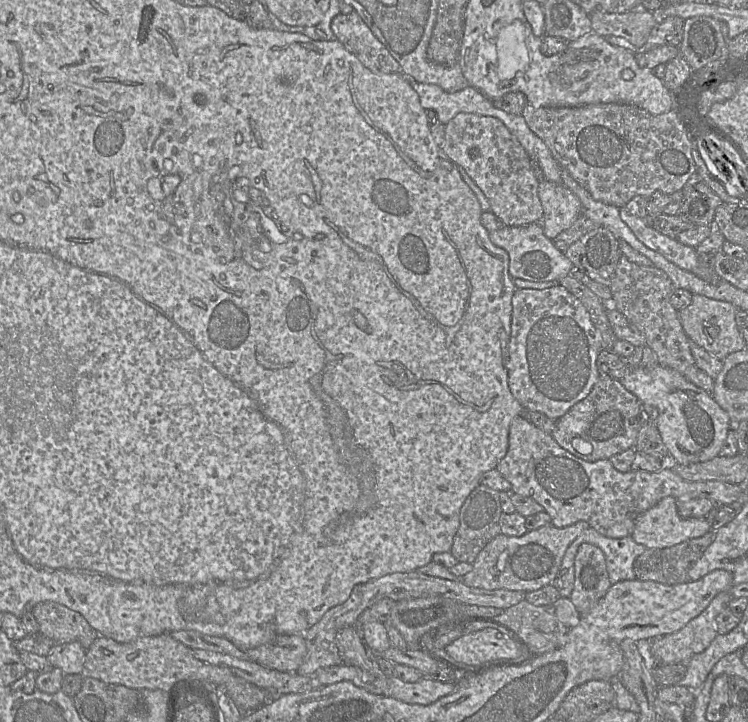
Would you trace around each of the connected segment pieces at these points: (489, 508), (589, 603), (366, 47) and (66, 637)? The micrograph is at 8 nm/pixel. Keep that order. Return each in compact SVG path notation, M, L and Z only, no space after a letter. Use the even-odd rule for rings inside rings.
M480 484L468 495L460 509L460 524L450 551L458 562L472 564L486 544L501 533L500 517L502 513L500 491Z
M590 543L579 546L575 556L575 581L570 596L580 615L586 615L612 585L603 551Z
M356 11L335 16L331 22L331 29L334 39L373 73L400 72L400 64L375 37Z
M53 601L38 603L32 608L40 633L55 644L77 641L89 649L99 633L78 612Z

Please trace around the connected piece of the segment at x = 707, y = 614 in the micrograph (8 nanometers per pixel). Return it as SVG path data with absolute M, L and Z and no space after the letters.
M729 591L718 593L708 607L681 630L651 640L651 652L658 664L687 664L689 660L707 649L718 636L716 617L726 608L732 595Z

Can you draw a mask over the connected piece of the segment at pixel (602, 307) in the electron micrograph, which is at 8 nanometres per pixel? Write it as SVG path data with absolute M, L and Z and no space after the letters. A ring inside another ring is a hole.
M573 273L560 278L558 283L565 287L585 306L592 323L601 336L602 350L612 352L617 337L607 317L606 303L575 278Z

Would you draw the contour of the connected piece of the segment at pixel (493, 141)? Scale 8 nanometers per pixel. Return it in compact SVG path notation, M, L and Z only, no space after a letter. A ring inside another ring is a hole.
M465 112L458 113L445 125L445 138L442 150L453 163L462 167L481 189L490 203L491 212L506 226L541 223L544 212L538 194L538 185L539 181L543 179L542 171L535 166L518 139L502 121L491 116Z

